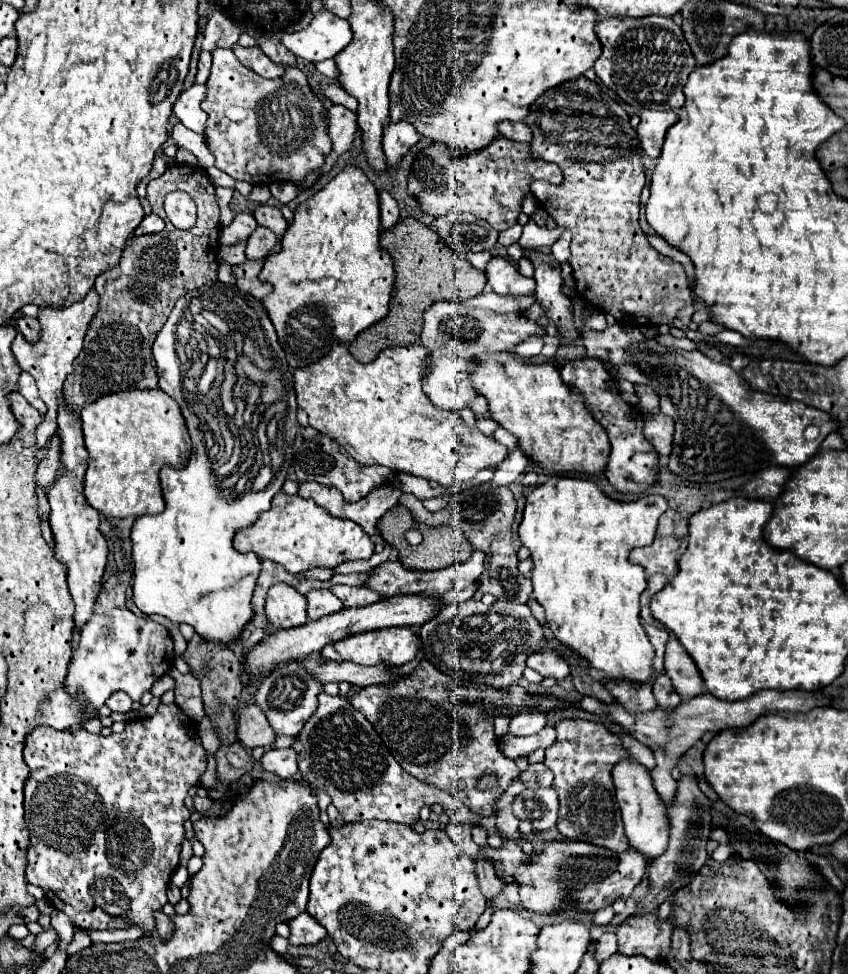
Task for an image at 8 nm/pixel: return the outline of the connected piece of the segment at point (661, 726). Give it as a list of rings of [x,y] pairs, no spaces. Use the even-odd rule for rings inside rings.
[[[759,691],[759,693],[751,695],[749,699],[733,701],[733,703],[717,699],[711,693],[703,693],[703,695],[697,695],[697,699],[691,699],[689,703],[681,703],[669,719],[665,719],[665,713],[661,711],[661,707],[655,709],[653,713],[647,713],[647,715],[631,715],[619,703],[609,705],[609,717],[615,723],[619,723],[623,727],[623,731],[627,731],[635,739],[639,739],[643,745],[653,749],[655,759],[657,759],[657,765],[651,771],[653,787],[657,789],[659,795],[675,795],[675,779],[671,775],[671,769],[677,765],[677,759],[691,745],[695,745],[695,741],[699,741],[707,731],[721,731],[721,729],[729,729],[729,727],[747,727],[749,723],[753,723],[753,719],[757,719],[759,715],[765,715],[765,713],[809,711],[811,708],[827,705],[829,705],[829,700],[822,697],[819,691],[815,691],[815,693],[805,693],[805,691],[785,691],[785,693],[783,691]]]

